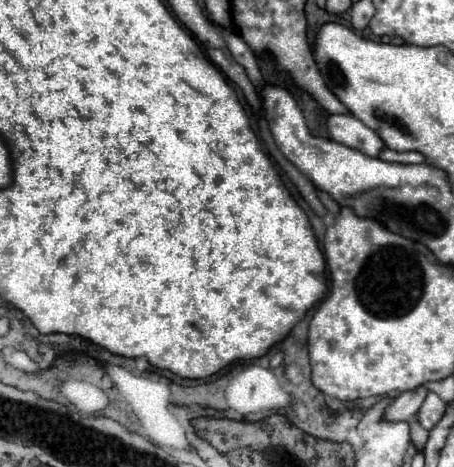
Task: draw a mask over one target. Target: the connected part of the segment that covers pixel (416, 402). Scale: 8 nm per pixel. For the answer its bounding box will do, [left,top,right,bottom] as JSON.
[385,386,429,420]

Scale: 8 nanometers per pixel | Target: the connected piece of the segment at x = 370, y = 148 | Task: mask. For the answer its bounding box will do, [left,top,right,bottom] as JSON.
[327,114,385,156]

